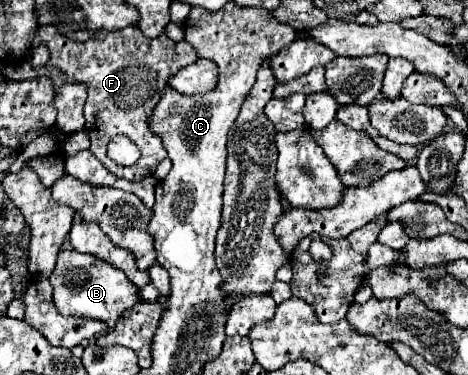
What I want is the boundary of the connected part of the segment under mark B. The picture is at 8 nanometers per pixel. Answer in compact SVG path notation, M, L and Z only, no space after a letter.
M64 250L58 254L50 284L54 288L54 304L58 312L64 316L94 318L106 322L110 328L126 308L132 308L132 304L138 302L138 288L126 278L122 270L112 268L108 262L92 254L80 254L76 250Z

